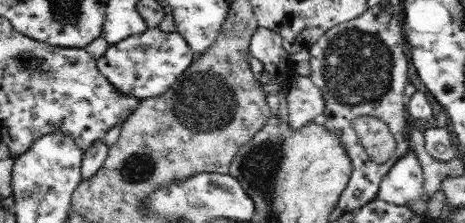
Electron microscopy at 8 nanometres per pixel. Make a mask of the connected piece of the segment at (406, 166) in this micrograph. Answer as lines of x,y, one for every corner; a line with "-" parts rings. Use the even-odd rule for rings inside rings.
408,148
406,155
403,155
382,178
376,198
407,206
422,197
423,183
421,159
417,158
412,148

